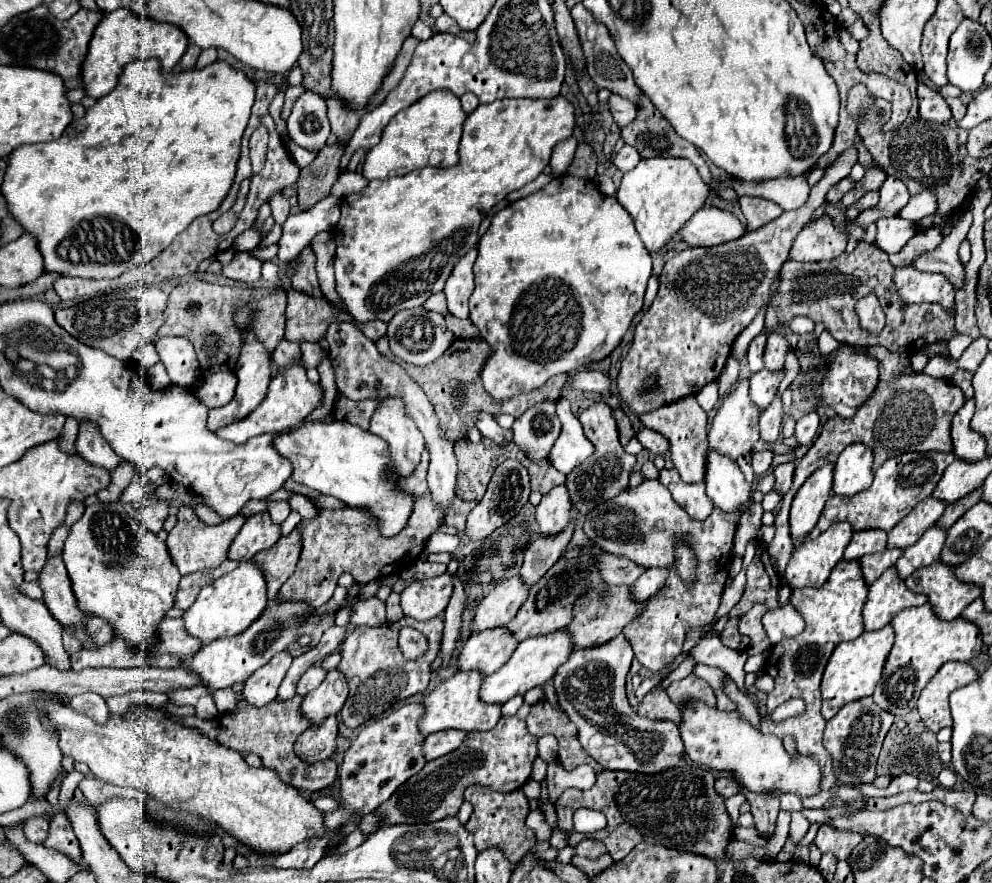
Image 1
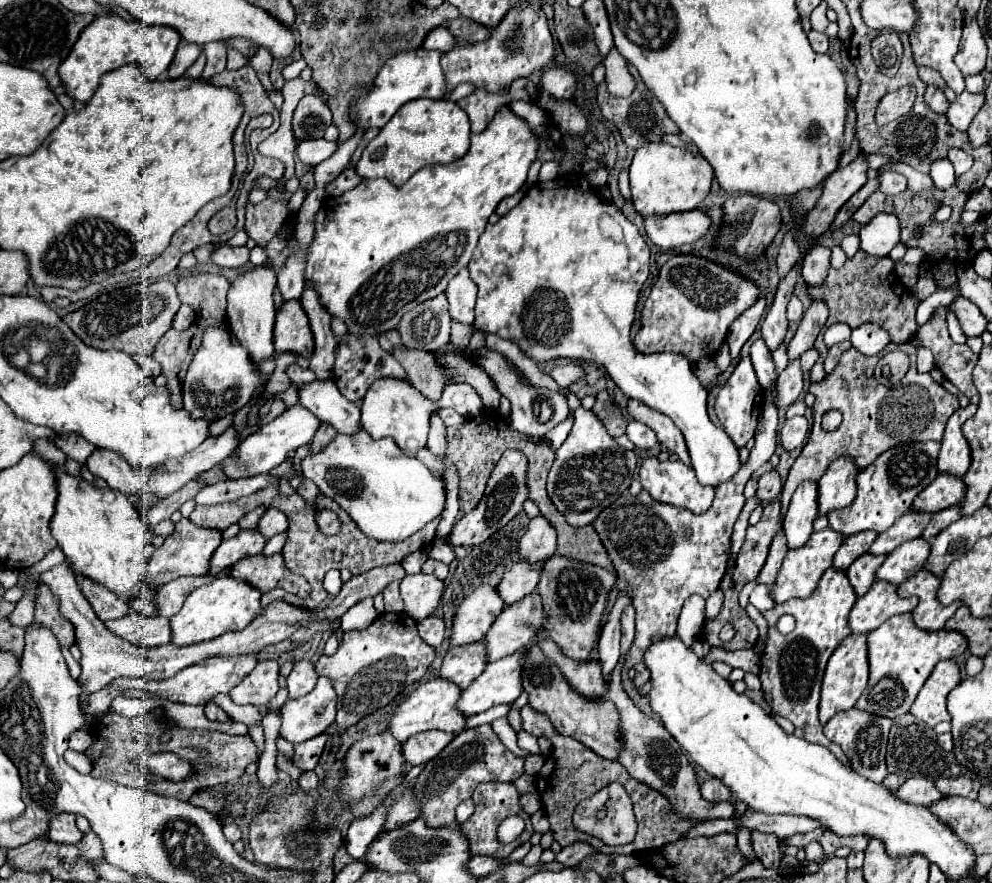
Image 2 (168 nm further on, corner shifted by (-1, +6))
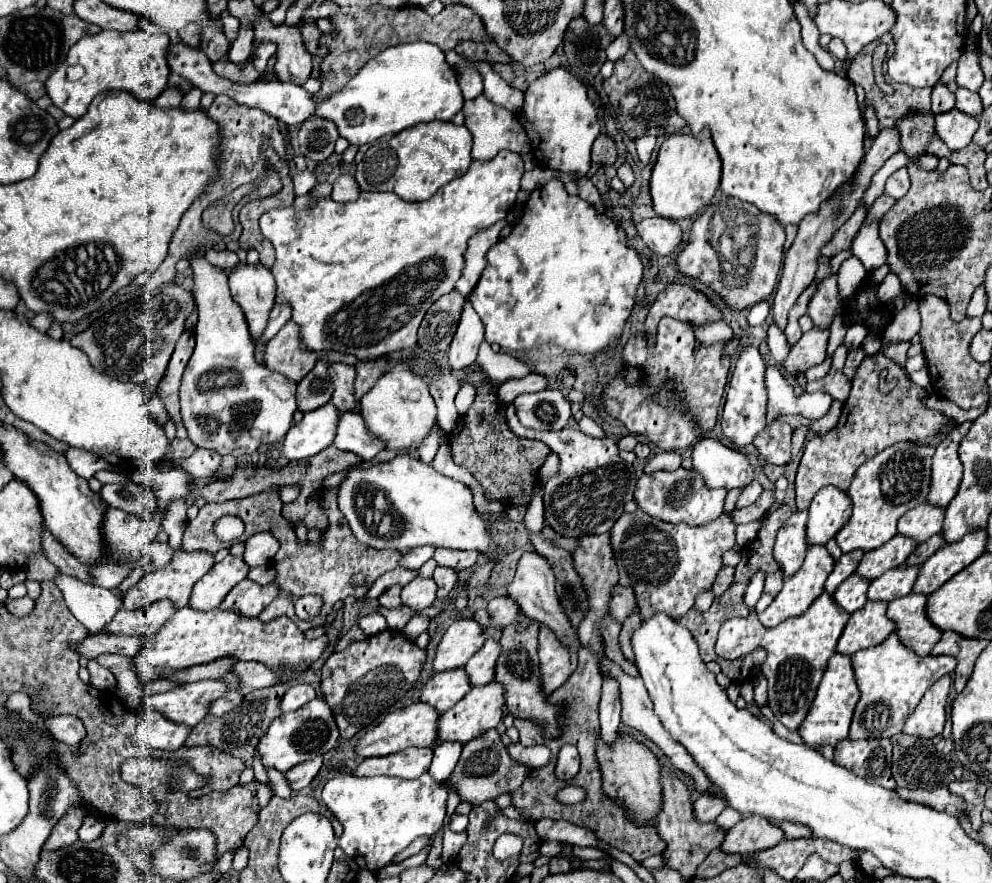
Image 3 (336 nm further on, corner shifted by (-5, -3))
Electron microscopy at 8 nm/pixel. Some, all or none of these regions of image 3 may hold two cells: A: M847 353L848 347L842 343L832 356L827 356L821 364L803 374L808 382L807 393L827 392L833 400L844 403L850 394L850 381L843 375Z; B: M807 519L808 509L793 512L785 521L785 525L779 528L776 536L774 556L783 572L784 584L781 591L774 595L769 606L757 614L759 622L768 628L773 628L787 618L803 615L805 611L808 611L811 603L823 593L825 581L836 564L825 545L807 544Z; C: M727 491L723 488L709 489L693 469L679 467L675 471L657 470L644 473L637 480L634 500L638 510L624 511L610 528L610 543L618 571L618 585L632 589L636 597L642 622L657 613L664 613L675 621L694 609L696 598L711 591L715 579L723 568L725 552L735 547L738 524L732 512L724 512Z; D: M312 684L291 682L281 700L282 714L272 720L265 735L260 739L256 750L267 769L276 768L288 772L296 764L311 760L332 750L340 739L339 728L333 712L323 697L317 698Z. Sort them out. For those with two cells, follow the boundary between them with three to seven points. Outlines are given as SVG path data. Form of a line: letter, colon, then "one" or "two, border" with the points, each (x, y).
A: two, border (832, 356), (828, 372), (823, 377), (808, 382)
B: two, border (809, 545), (801, 565), (790, 575), (784, 577)
C: two, border (638, 509), (655, 518), (672, 523), (684, 521), (694, 526), (711, 522), (723, 512)
D: two, border (316, 697), (293, 711), (282, 713)

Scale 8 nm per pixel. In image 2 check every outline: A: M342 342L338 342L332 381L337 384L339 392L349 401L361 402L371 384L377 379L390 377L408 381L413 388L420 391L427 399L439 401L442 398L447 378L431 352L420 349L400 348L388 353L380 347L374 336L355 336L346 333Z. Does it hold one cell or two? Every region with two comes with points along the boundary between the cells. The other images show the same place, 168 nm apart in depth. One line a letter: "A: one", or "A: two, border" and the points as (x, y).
A: two, border (392, 353), (401, 367), (408, 380)

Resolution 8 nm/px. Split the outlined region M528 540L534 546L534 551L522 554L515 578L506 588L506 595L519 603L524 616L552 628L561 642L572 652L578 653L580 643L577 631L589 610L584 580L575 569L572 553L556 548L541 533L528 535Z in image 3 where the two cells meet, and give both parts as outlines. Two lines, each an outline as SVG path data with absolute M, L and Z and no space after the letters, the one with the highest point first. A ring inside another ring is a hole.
M541 533L528 535L528 540L534 546L534 551L545 556L551 563L559 605L565 611L572 628L578 631L589 610L589 598L584 580L575 569L572 553L556 548Z
M535 551L525 552L517 563L516 570L515 578L506 588L506 595L519 603L524 616L552 628L561 642L564 642L572 652L578 653L580 647L579 635L572 628L565 611L559 605L556 594L556 578L549 560Z

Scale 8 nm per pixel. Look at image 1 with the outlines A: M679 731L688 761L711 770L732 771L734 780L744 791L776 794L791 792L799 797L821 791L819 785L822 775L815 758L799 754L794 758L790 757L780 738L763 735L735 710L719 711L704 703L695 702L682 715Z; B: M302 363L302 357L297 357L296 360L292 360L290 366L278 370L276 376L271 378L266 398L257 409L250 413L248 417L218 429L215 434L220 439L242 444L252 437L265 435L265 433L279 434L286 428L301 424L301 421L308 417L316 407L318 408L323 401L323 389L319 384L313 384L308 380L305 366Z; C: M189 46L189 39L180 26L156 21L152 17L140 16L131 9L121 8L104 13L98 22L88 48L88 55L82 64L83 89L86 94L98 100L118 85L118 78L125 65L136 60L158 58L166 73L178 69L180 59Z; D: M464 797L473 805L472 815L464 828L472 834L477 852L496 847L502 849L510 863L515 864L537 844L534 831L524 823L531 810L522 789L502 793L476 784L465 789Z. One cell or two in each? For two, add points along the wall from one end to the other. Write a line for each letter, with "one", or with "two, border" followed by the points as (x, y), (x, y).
A: one
B: one
C: one
D: one

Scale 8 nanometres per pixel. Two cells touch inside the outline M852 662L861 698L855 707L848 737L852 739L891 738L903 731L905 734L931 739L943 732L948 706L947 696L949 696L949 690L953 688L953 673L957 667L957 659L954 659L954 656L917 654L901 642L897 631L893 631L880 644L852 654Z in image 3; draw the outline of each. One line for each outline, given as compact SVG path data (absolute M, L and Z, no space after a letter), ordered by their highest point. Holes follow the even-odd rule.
M897 631L889 634L889 637L880 644L852 654L852 662L854 676L861 692L861 698L855 707L848 735L852 739L891 738L901 733L907 718L911 716L928 688L931 688L932 684L945 674L953 675L957 667L957 659L954 659L954 656L932 655L932 653L925 656L917 654L912 648L908 648L906 644L901 642L901 637L898 636Z
M945 674L942 678L938 678L907 718L903 733L929 739L941 734L946 723L947 696L953 685L953 675Z

